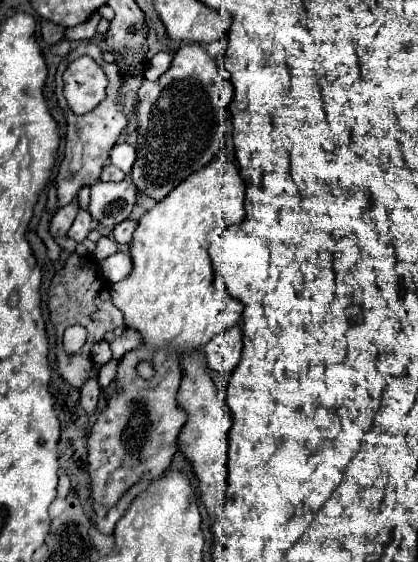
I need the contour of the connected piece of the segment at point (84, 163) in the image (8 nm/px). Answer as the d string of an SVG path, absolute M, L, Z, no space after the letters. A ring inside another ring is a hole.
M80 43L76 49L72 49L66 57L66 61L62 61L58 65L58 73L56 73L56 97L58 97L58 105L62 107L64 111L64 117L66 117L66 123L68 123L68 129L66 129L66 145L64 145L64 157L58 165L58 175L56 175L56 185L58 185L58 207L64 207L68 203L72 203L80 191L82 185L94 185L100 177L100 171L104 167L104 163L108 161L108 153L112 149L112 145L118 141L118 137L122 135L122 131L126 129L128 125L128 119L122 111L122 105L120 105L120 87L122 87L122 77L120 77L120 71L118 71L118 65L116 63L106 63L102 59L102 51L94 45L94 43ZM82 55L88 55L92 57L106 73L108 77L108 97L104 99L104 105L98 105L94 111L86 113L86 115L76 115L70 111L70 107L66 105L66 99L62 95L62 73L66 69L66 65Z

